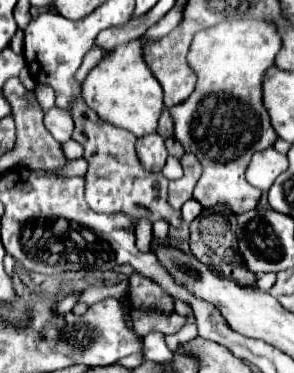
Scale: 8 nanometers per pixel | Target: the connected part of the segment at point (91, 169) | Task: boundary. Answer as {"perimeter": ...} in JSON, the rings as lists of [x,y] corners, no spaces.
{"perimeter":[[[76,100],[72,110],[74,118],[74,134],[72,138],[84,146],[84,158],[88,160],[88,174],[86,174],[86,202],[96,212],[126,212],[134,220],[148,218],[150,222],[164,218],[170,226],[178,228],[182,218],[180,212],[172,210],[166,194],[168,194],[168,180],[160,172],[146,172],[136,156],[134,144],[136,136],[124,128],[118,128],[106,120],[102,120],[84,100]]]}

